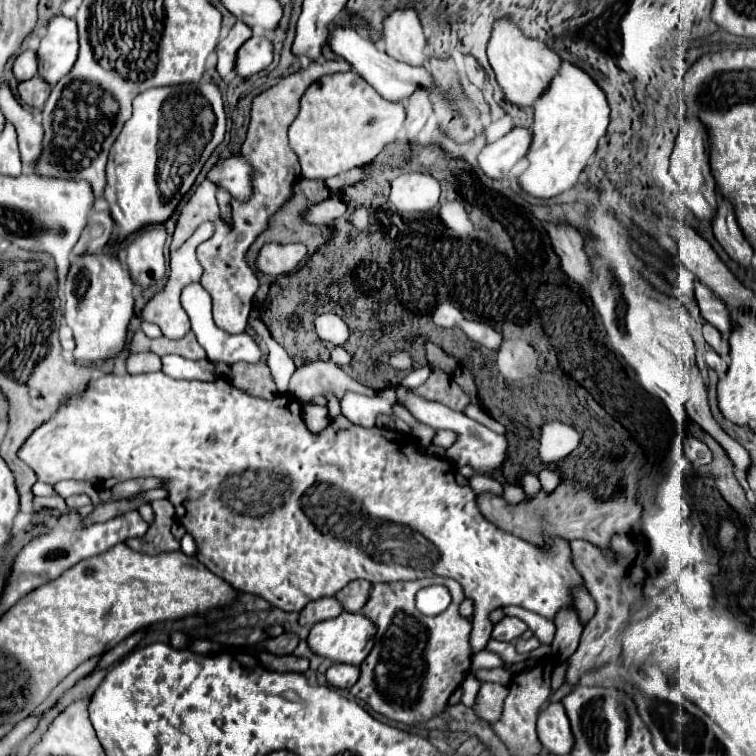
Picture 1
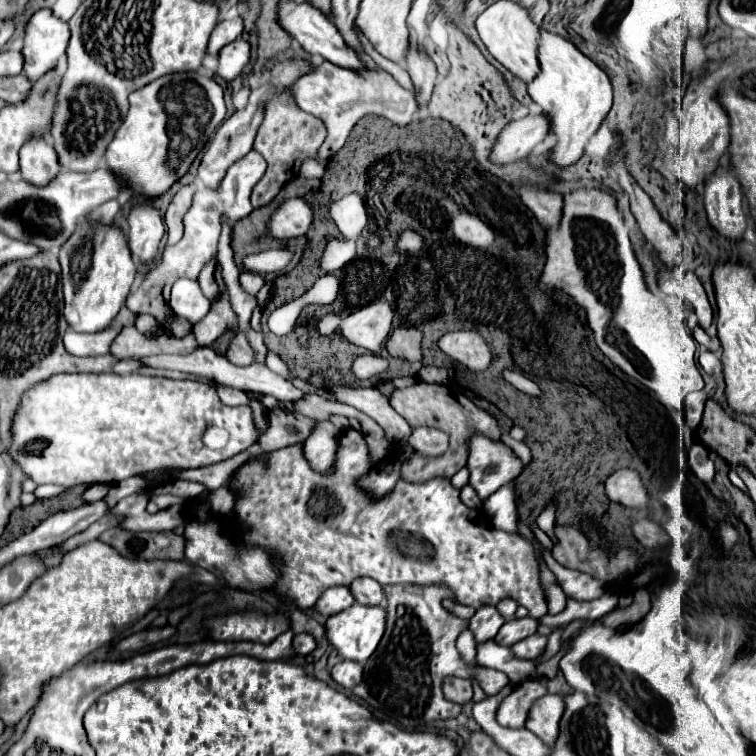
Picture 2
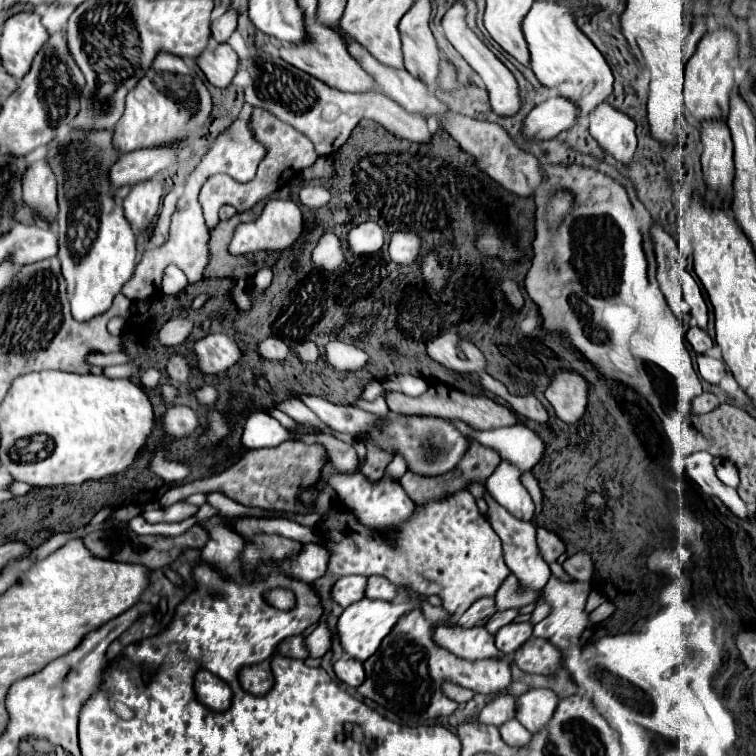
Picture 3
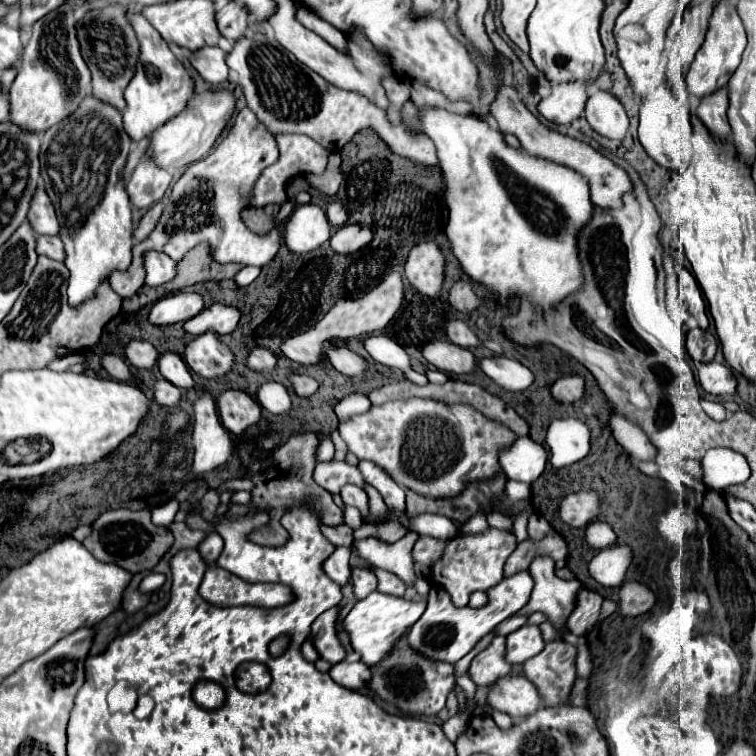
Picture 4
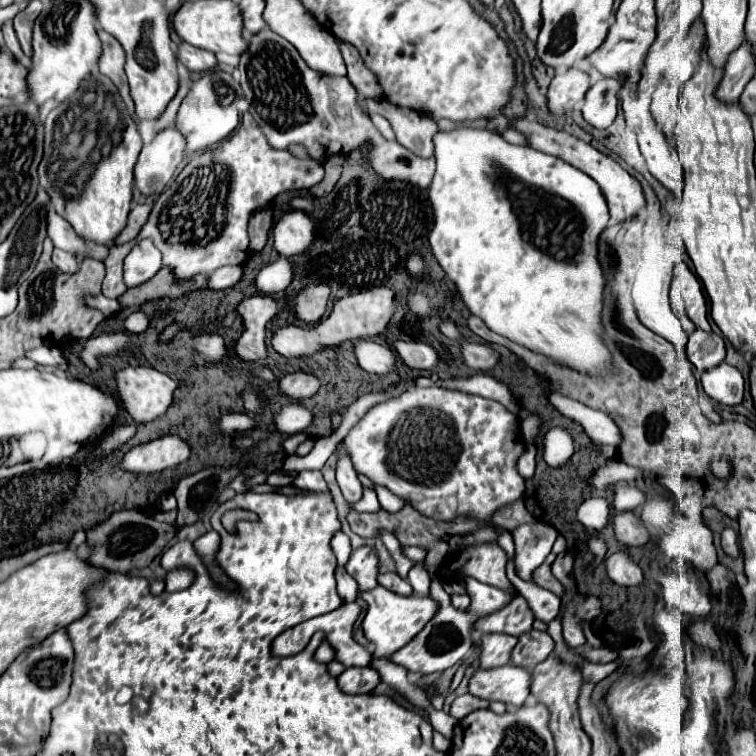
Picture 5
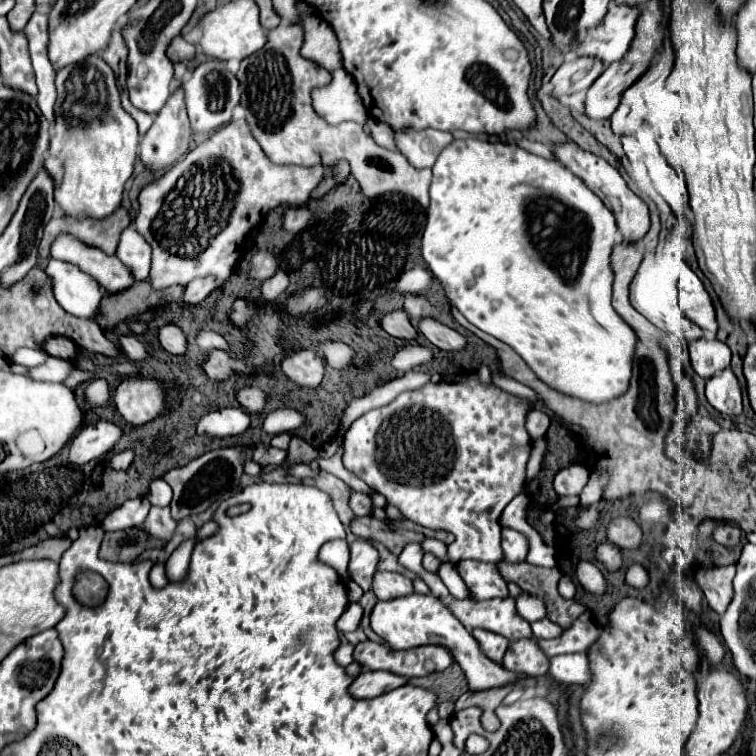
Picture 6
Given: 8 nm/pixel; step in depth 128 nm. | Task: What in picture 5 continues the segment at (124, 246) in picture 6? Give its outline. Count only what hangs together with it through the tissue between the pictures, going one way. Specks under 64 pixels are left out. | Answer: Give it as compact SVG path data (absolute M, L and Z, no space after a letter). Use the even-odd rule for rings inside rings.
M142 240L130 250L124 260L124 282L128 288L140 286L154 278L162 266L164 264L160 250L150 240Z

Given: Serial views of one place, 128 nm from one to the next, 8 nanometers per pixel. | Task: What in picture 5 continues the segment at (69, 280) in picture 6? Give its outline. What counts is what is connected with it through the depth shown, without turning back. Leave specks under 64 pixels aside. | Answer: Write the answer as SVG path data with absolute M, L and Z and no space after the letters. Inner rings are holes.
M54 248L52 260L54 260L54 264L56 264L62 272L66 272L66 274L76 272L76 270L78 270L78 266L80 266L80 264L78 264L78 260L76 260L76 256L72 256L72 254L64 252L64 250L58 250L58 248ZM96 296L96 298L88 298L88 306L102 310L106 316L114 316L120 312L120 304L118 300L110 300L106 296Z

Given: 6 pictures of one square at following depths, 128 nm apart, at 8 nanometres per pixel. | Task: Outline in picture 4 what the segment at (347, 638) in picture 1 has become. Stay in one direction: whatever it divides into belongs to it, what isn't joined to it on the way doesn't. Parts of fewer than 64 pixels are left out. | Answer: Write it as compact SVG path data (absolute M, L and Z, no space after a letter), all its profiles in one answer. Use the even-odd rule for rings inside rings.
M372 592L370 596L354 604L354 608L342 620L342 626L350 636L352 650L360 654L360 660L366 666L374 666L380 658L384 658L384 654L390 652L394 642L422 616L424 610L426 610L424 600L404 600L404 598Z

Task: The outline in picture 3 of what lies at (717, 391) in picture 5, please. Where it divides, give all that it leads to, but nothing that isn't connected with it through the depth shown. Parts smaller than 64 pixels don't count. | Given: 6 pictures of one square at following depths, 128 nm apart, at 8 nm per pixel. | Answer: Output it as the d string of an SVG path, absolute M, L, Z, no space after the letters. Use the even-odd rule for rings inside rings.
M700 354L696 358L696 362L698 362L698 374L704 380L708 380L710 384L718 384L726 376L726 366L718 358L712 358L708 354Z

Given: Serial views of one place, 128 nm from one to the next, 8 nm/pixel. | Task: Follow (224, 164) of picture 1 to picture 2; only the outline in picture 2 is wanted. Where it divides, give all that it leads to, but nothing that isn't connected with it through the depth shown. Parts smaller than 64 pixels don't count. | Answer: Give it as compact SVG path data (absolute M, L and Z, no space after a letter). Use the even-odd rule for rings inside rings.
M252 150L246 154L242 160L234 162L228 168L226 178L222 180L220 190L213 191L205 189L197 191L193 198L193 204L184 217L184 238L174 244L166 246L162 254L162 262L156 264L150 274L144 278L140 288L128 296L126 306L132 310L136 316L138 314L150 314L158 320L158 324L164 328L166 335L174 338L186 336L192 332L192 324L184 320L182 316L177 316L170 306L170 288L178 278L198 278L202 266L217 254L218 236L220 236L220 216L226 214L232 222L244 218L250 214L254 208L250 204L250 194L256 182L264 176L266 172L266 160Z

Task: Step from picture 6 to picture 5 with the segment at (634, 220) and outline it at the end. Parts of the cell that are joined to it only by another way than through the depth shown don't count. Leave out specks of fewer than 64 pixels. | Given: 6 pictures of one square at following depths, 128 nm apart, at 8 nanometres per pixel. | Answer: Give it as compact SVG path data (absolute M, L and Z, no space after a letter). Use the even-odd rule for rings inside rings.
M520 116L520 118L514 118L510 120L510 126L518 132L522 132L526 136L526 142L528 146L532 146L534 150L540 150L540 152L546 152L546 154L552 154L552 156L558 156L562 158L564 162L572 164L574 168L586 172L590 178L596 180L596 184L600 186L600 192L604 194L606 202L608 202L608 212L610 212L610 218L614 222L622 222L626 218L632 218L640 212L640 208L644 208L644 194L642 194L642 186L636 178L632 178L614 158L598 152L596 148L592 148L590 144L586 144L584 140L578 140L576 136L568 134L568 132L562 132L562 130L556 130L556 128L550 128L550 126L544 126L536 120L530 120L526 116Z

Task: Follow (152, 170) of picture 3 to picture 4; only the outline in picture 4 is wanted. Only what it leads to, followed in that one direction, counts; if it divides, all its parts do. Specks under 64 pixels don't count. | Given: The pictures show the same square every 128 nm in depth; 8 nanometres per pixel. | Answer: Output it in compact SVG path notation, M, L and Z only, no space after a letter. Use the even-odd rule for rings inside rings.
M222 90L222 92L208 92L194 96L186 108L186 112L178 114L176 118L168 120L162 128L158 128L150 136L150 146L148 146L148 156L154 158L154 164L160 164L160 168L182 168L186 164L192 164L206 156L206 152L214 146L216 138L220 136L222 128L226 126L228 118L234 112L234 102L236 98Z

